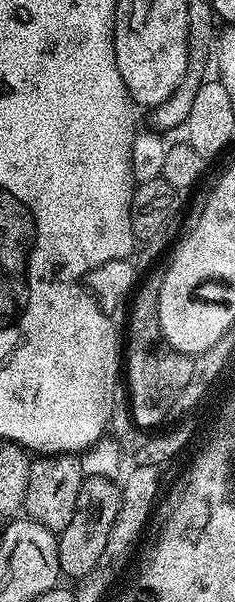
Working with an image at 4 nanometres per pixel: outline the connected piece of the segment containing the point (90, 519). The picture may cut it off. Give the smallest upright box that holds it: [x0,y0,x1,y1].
[58,477,123,581]

